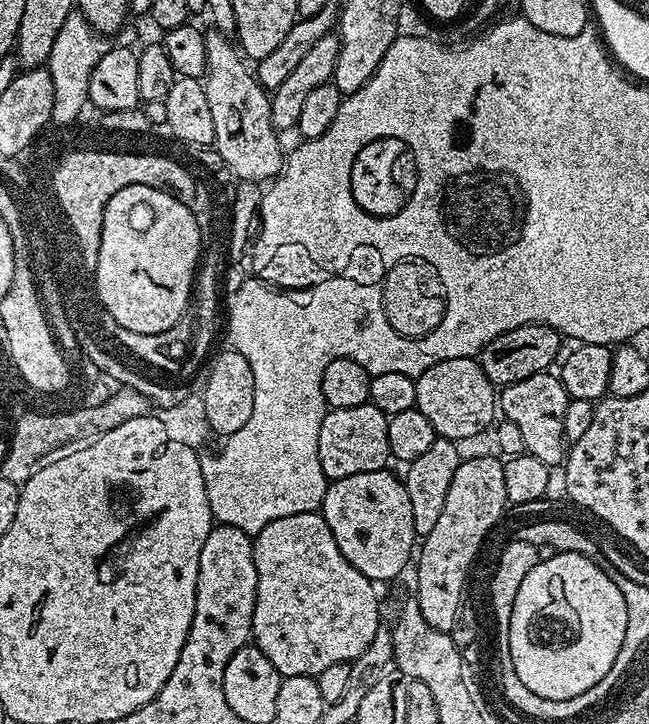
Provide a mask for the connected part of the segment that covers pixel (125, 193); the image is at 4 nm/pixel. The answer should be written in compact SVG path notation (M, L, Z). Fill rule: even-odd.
M150 186L118 190L104 207L95 299L134 334L156 335L170 330L189 311L193 299L189 277L192 267L201 261L200 241L202 235L185 201Z

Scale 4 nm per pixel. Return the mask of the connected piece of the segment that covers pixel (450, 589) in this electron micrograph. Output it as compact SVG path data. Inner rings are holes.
M492 456L467 457L461 461L450 482L442 515L418 548L414 599L418 602L422 618L426 618L434 630L449 633L454 622L458 622L459 612L466 600L464 583L468 580L468 567L480 543L487 538L488 531L499 522L504 508L507 509L504 464L499 457Z

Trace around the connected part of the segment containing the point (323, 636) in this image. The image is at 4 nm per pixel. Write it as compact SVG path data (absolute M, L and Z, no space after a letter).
M319 511L290 514L270 522L261 532L255 533L252 542L252 561L258 572L251 643L255 644L274 665L274 670L286 676L317 676L334 662L351 664L374 642L374 634L382 626L380 600L376 597L377 585L365 578L338 550L330 526L326 526Z

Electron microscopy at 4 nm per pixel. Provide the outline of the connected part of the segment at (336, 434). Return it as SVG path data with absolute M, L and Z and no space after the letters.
M373 404L325 411L318 430L318 458L322 462L322 474L331 482L350 478L350 474L385 471L390 464L387 429L388 417Z

